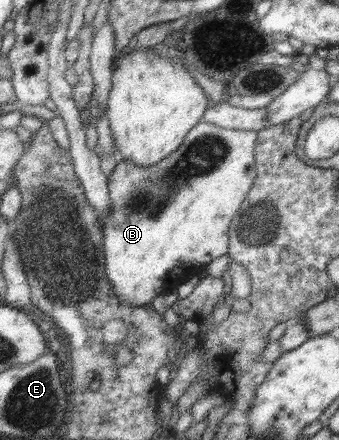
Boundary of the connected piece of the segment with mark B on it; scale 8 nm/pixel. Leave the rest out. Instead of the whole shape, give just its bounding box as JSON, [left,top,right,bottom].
[99,121,256,307]

